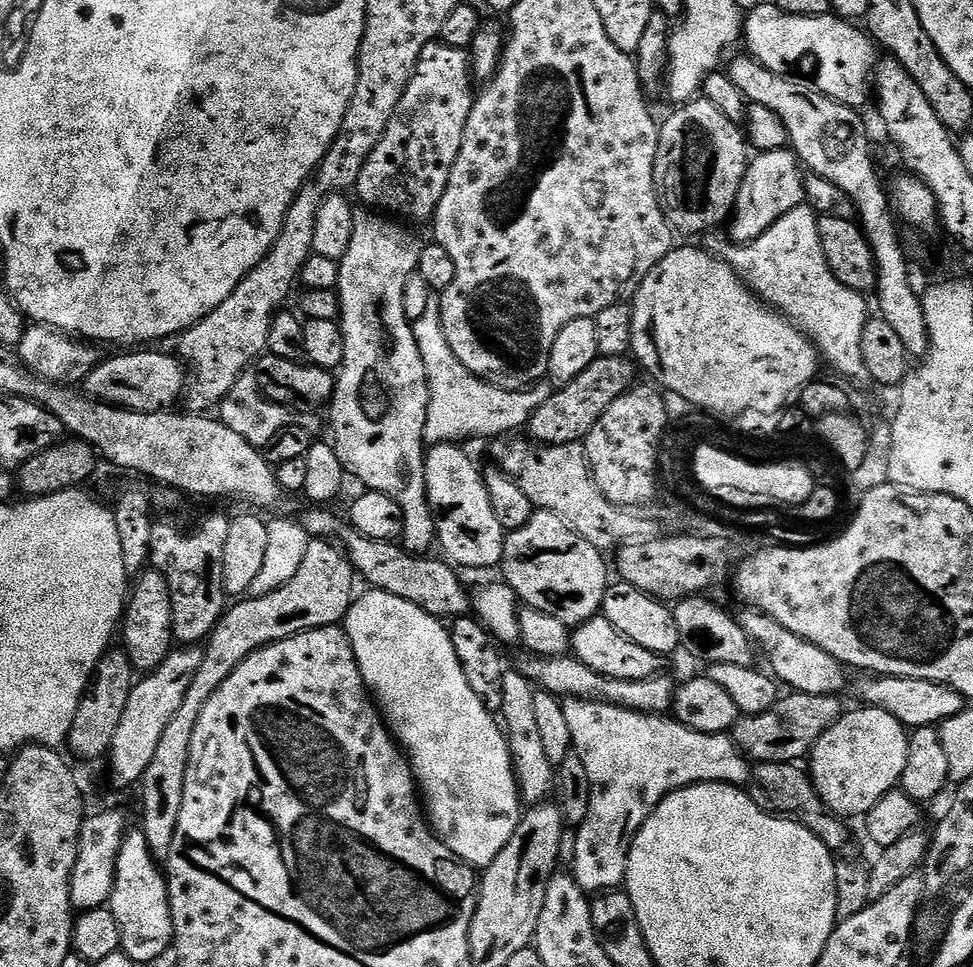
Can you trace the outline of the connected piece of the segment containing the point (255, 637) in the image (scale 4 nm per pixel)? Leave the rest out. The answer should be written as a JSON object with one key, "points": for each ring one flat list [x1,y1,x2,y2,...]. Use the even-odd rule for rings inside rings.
{"points":[[309,539,306,554,302,558,302,566,290,582,286,582,278,590,265,596,240,598,236,604,227,609,216,629,208,637,202,658,202,666,198,666,198,674,194,674,194,682,190,682,190,690,186,690,186,698,182,698,182,707,175,712,174,718,166,725,162,739,150,766,146,766,146,774,140,779,140,808,144,813,140,816,139,827,144,833,152,857,157,862,167,861,170,846,174,846,174,830,178,830,178,814,182,814,182,794,186,786,186,766,190,754,190,742,194,734,194,726,198,726,198,718,202,714,202,706,210,702,210,694,250,658,258,649,319,628,334,628,343,625,352,609,352,601,357,595,358,573,348,561,344,549,330,540]]}

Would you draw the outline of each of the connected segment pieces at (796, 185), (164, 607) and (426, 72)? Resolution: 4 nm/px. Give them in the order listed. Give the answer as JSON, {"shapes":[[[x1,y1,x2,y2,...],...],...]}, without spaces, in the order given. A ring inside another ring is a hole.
{"shapes":[[[783,148,773,152,761,152,751,157,742,186,738,190,736,204,732,208,730,225,737,245,749,244,758,239,782,214,790,214,800,204,805,203,805,169,796,158,796,153]],[[145,570,135,577,130,588,130,595,126,600,122,617,122,632,123,628,124,641,122,641,122,647,127,652,137,673,152,672,158,666,162,666,165,658,174,651,170,582,166,582,166,578,161,572]],[[433,42,422,50,418,66,386,126,386,134,382,134,378,146,374,146,362,174,358,176,354,192,360,195,359,203,363,207,404,222,413,220,416,224,435,217,438,202,442,202,442,194,446,194,450,182,450,170,454,170,454,162,458,162,458,150,462,150,462,138,466,134,466,122,474,99,472,84,472,61,465,49]]]}

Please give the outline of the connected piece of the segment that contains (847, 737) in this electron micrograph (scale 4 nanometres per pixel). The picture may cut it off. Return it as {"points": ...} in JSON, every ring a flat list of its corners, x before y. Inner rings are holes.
{"points":[[856,706,853,712,845,711,841,714,836,719,836,724,830,730,826,730,826,734,822,734,822,738,814,745,806,764,822,802,826,802,831,812,835,812,841,818,867,817,869,810,886,793,893,791,899,785,902,774,906,770,909,735,909,729,905,728,902,722,898,722,894,714,886,714,886,710]]}

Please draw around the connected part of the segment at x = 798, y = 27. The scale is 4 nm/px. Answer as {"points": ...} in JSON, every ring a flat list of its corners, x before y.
{"points":[[762,2,756,9,747,13,742,24,742,40,750,51,751,59,757,60,763,68,769,68,774,74,791,77,792,71,800,78,807,78,811,87,831,100,837,100,848,108,863,109,863,104,870,100,870,81,874,76,874,69,878,63,877,45,867,31,860,32,855,23,841,20,835,14,827,16,791,16,776,8,775,3]]}

